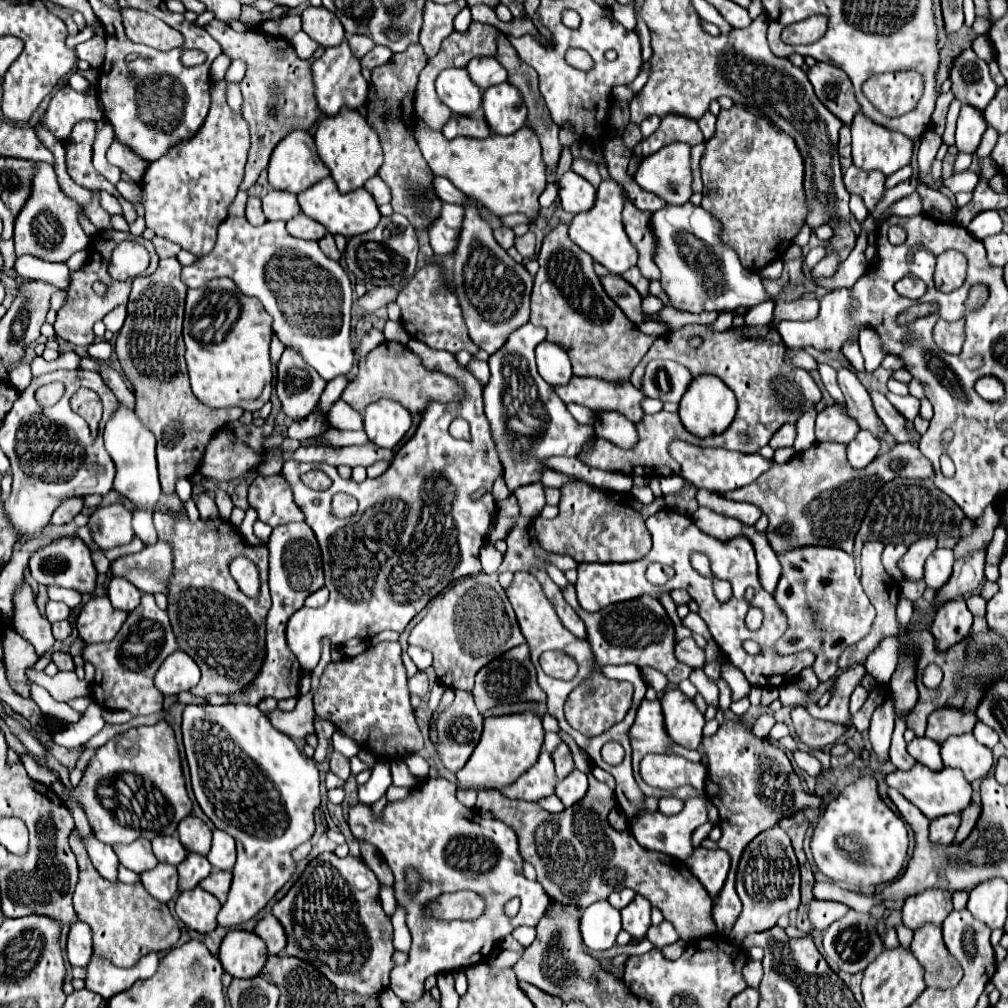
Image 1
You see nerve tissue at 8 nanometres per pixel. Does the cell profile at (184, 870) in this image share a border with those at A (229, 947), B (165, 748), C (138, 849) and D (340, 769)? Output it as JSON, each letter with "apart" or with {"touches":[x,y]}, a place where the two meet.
{"A":"apart","B":"apart","C":"apart","D":"apart"}

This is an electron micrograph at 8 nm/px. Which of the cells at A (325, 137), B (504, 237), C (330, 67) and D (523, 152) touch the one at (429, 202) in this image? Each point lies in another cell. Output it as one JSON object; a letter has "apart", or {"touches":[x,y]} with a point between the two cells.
{"A":{"touches":[378,140]},"B":"apart","C":{"touches":[367,94]},"D":{"touches":[420,148]}}

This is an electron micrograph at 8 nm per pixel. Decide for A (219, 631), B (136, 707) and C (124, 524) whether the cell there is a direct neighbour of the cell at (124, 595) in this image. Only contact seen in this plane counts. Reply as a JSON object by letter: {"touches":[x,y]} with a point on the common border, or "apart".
{"A":"apart","B":{"touches":[137,606]},"C":"apart"}

